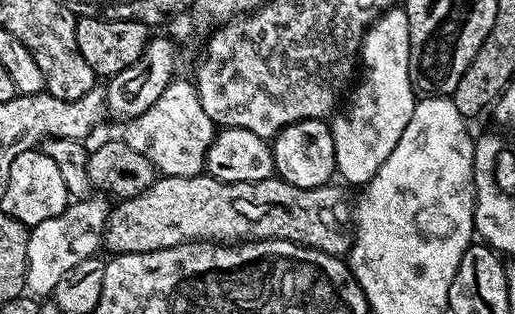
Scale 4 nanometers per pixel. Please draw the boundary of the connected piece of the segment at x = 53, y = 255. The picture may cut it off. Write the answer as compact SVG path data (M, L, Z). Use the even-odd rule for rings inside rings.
M91 195L86 199L80 199L70 202L57 217L49 218L47 221L41 221L37 226L30 228L26 243L26 261L27 272L31 278L27 280L28 292L34 296L50 296L56 289L61 280L66 277L83 260L94 258L98 254L98 247L102 246L104 229L107 226L107 218L110 215L111 205L104 196ZM39 273L39 279L35 280L35 274Z

